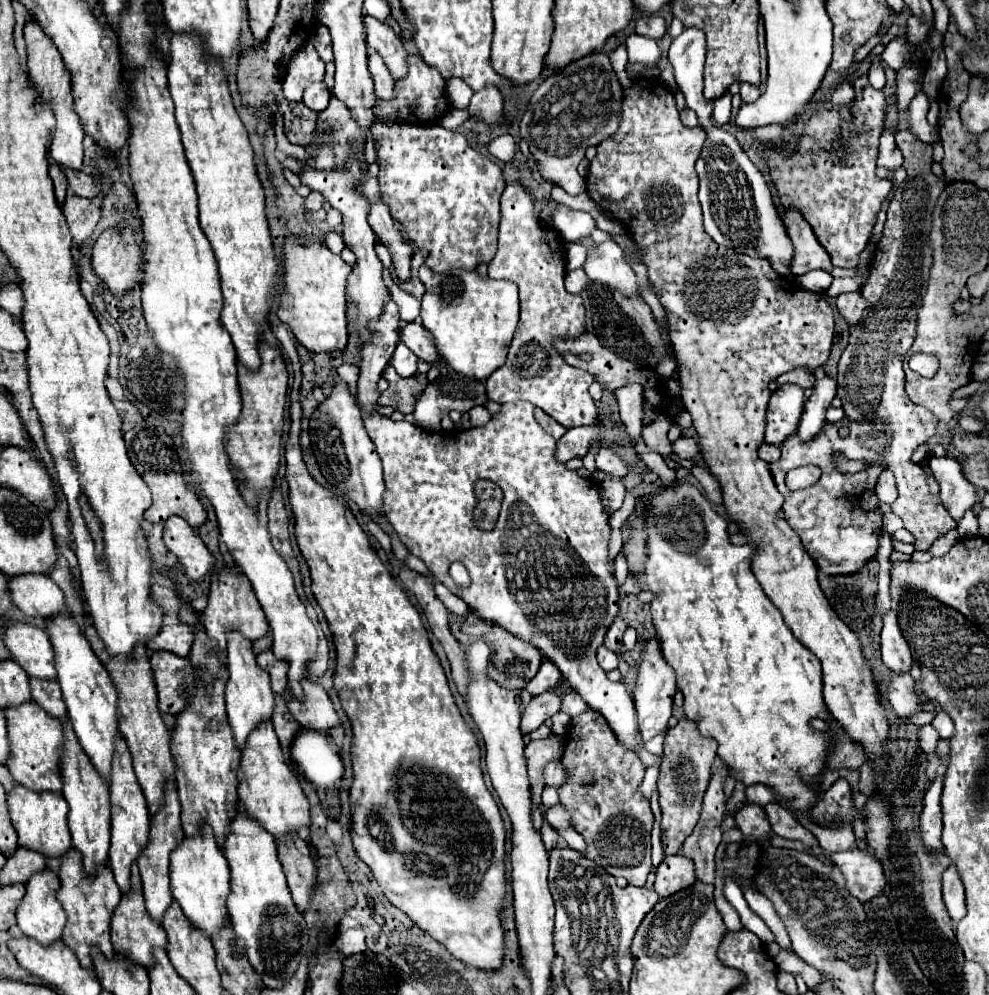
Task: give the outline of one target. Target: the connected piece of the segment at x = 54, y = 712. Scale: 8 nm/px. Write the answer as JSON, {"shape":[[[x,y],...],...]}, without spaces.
{"shape":[[[29,678],[31,684],[31,698],[37,702],[47,714],[55,718],[63,718],[65,712],[65,702],[61,698],[61,688],[57,680],[39,680],[39,678]]]}

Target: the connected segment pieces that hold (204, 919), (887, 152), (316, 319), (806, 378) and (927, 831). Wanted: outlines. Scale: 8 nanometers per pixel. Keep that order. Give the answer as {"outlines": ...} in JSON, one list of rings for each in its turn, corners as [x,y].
{"outlines":[[[[203,826],[199,834],[183,838],[181,844],[171,852],[171,892],[173,898],[183,908],[185,916],[193,922],[195,928],[207,936],[217,934],[227,922],[227,896],[231,890],[229,866],[227,860],[217,848],[213,830]]],[[[885,130],[883,136],[881,136],[881,146],[879,146],[877,164],[889,172],[889,178],[891,178],[893,172],[895,172],[897,168],[901,168],[901,164],[903,164],[901,152],[899,152],[899,148],[897,148],[897,144],[895,144],[895,136],[893,136],[891,130]]],[[[287,240],[285,242],[285,270],[283,292],[277,316],[291,328],[295,338],[311,352],[345,350],[347,346],[347,318],[345,318],[345,284],[351,266],[341,256],[333,254],[325,242],[319,240]]],[[[795,368],[793,372],[787,372],[787,374],[781,374],[777,378],[777,384],[785,384],[785,382],[791,382],[791,384],[797,384],[801,386],[803,390],[811,388],[815,384],[815,374],[807,368]]],[[[943,776],[929,786],[923,798],[923,814],[921,814],[921,836],[929,852],[943,852],[941,844],[941,790],[943,790]]]]}

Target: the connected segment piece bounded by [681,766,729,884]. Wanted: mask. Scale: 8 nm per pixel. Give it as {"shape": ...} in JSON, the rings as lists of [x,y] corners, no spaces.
{"shape":[[[721,766],[717,774],[713,774],[709,788],[703,798],[701,818],[693,830],[693,834],[685,840],[681,852],[695,864],[695,876],[703,884],[715,884],[715,850],[721,842],[721,824],[727,816],[725,794],[723,794],[723,778],[729,776],[727,768]]]}

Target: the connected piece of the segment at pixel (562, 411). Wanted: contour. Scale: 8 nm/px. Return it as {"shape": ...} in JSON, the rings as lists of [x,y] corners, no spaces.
{"shape":[[[519,182],[509,184],[501,196],[499,250],[489,262],[489,276],[507,278],[519,286],[521,316],[507,362],[487,378],[487,396],[499,404],[527,400],[545,410],[563,428],[593,426],[597,422],[597,406],[587,392],[593,376],[565,364],[551,344],[557,336],[579,336],[585,330],[583,300],[579,294],[569,294],[563,286],[563,258],[563,242],[535,218],[533,196]]]}

